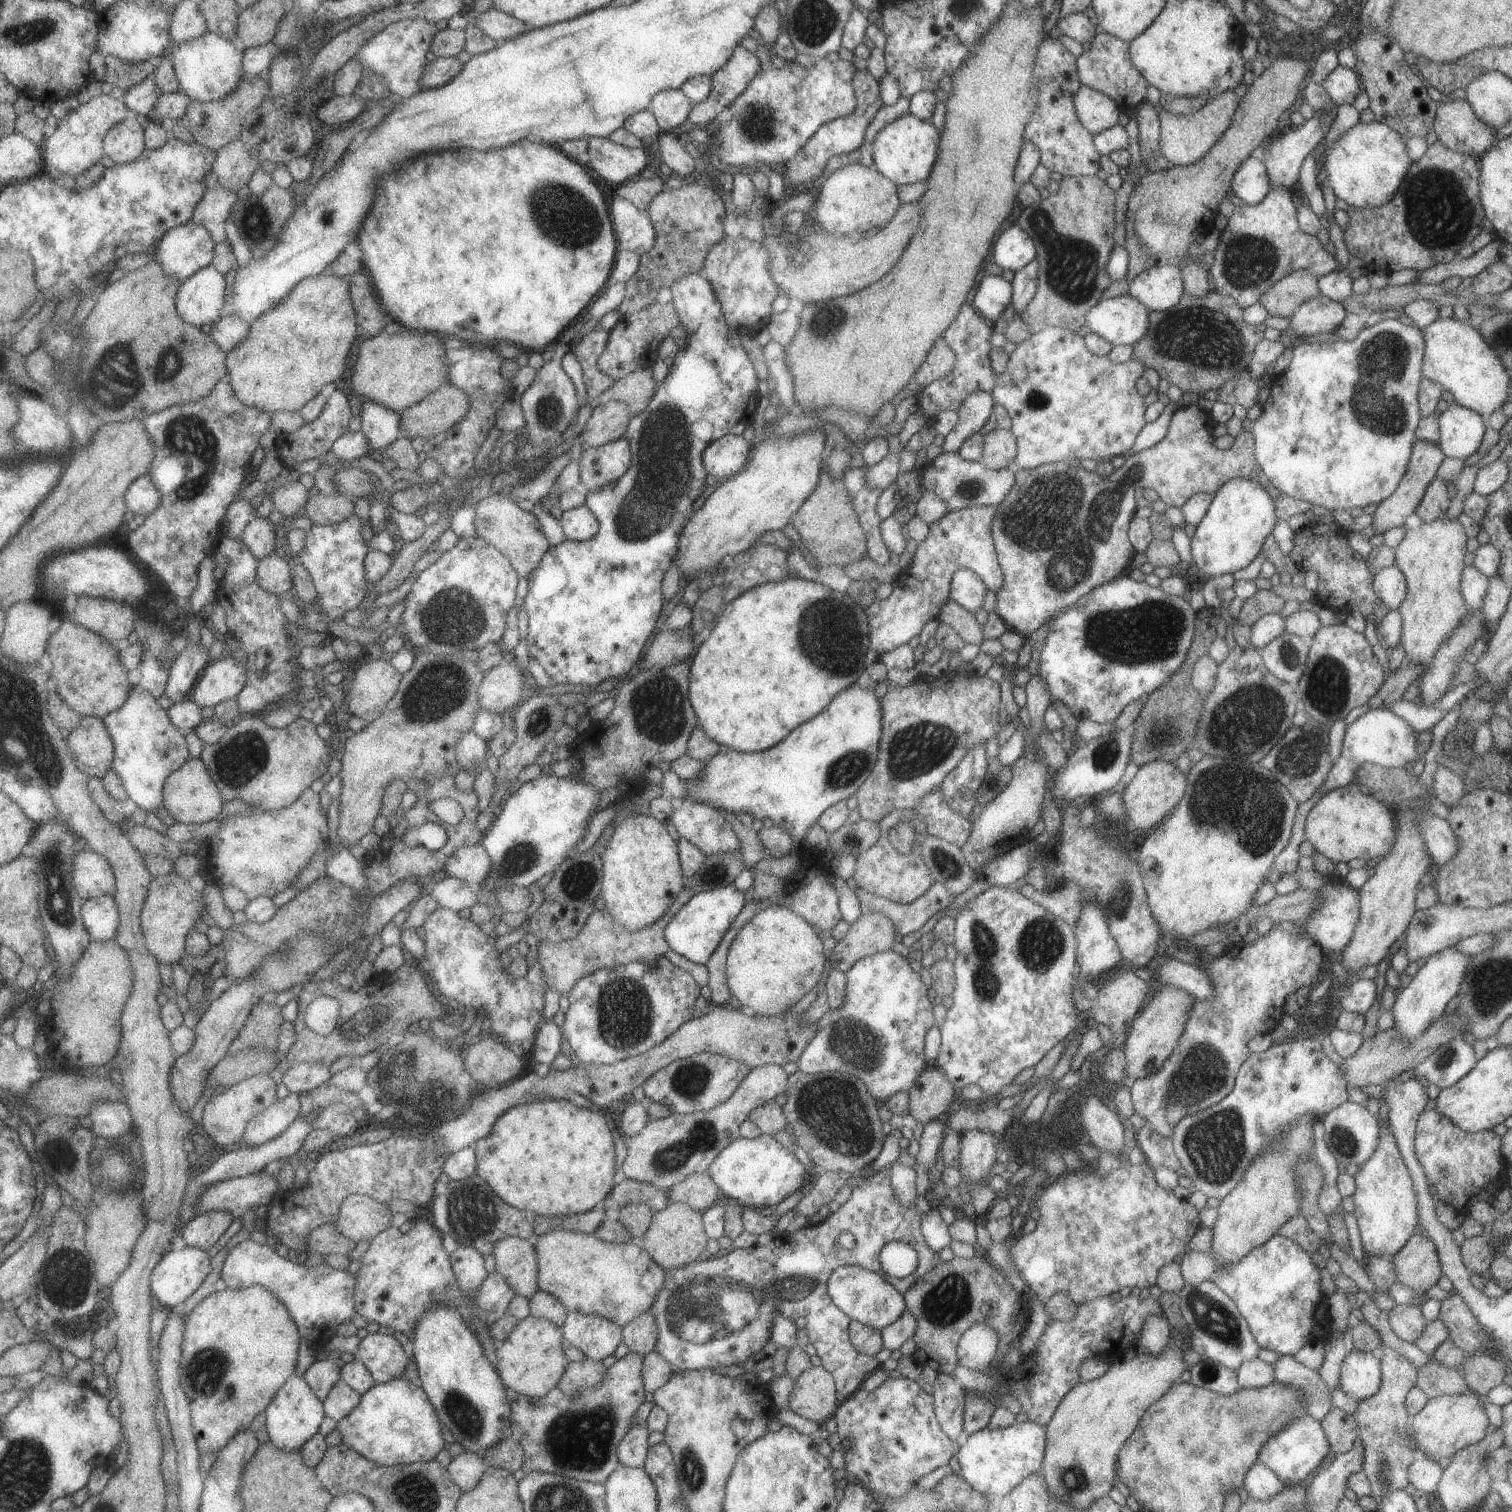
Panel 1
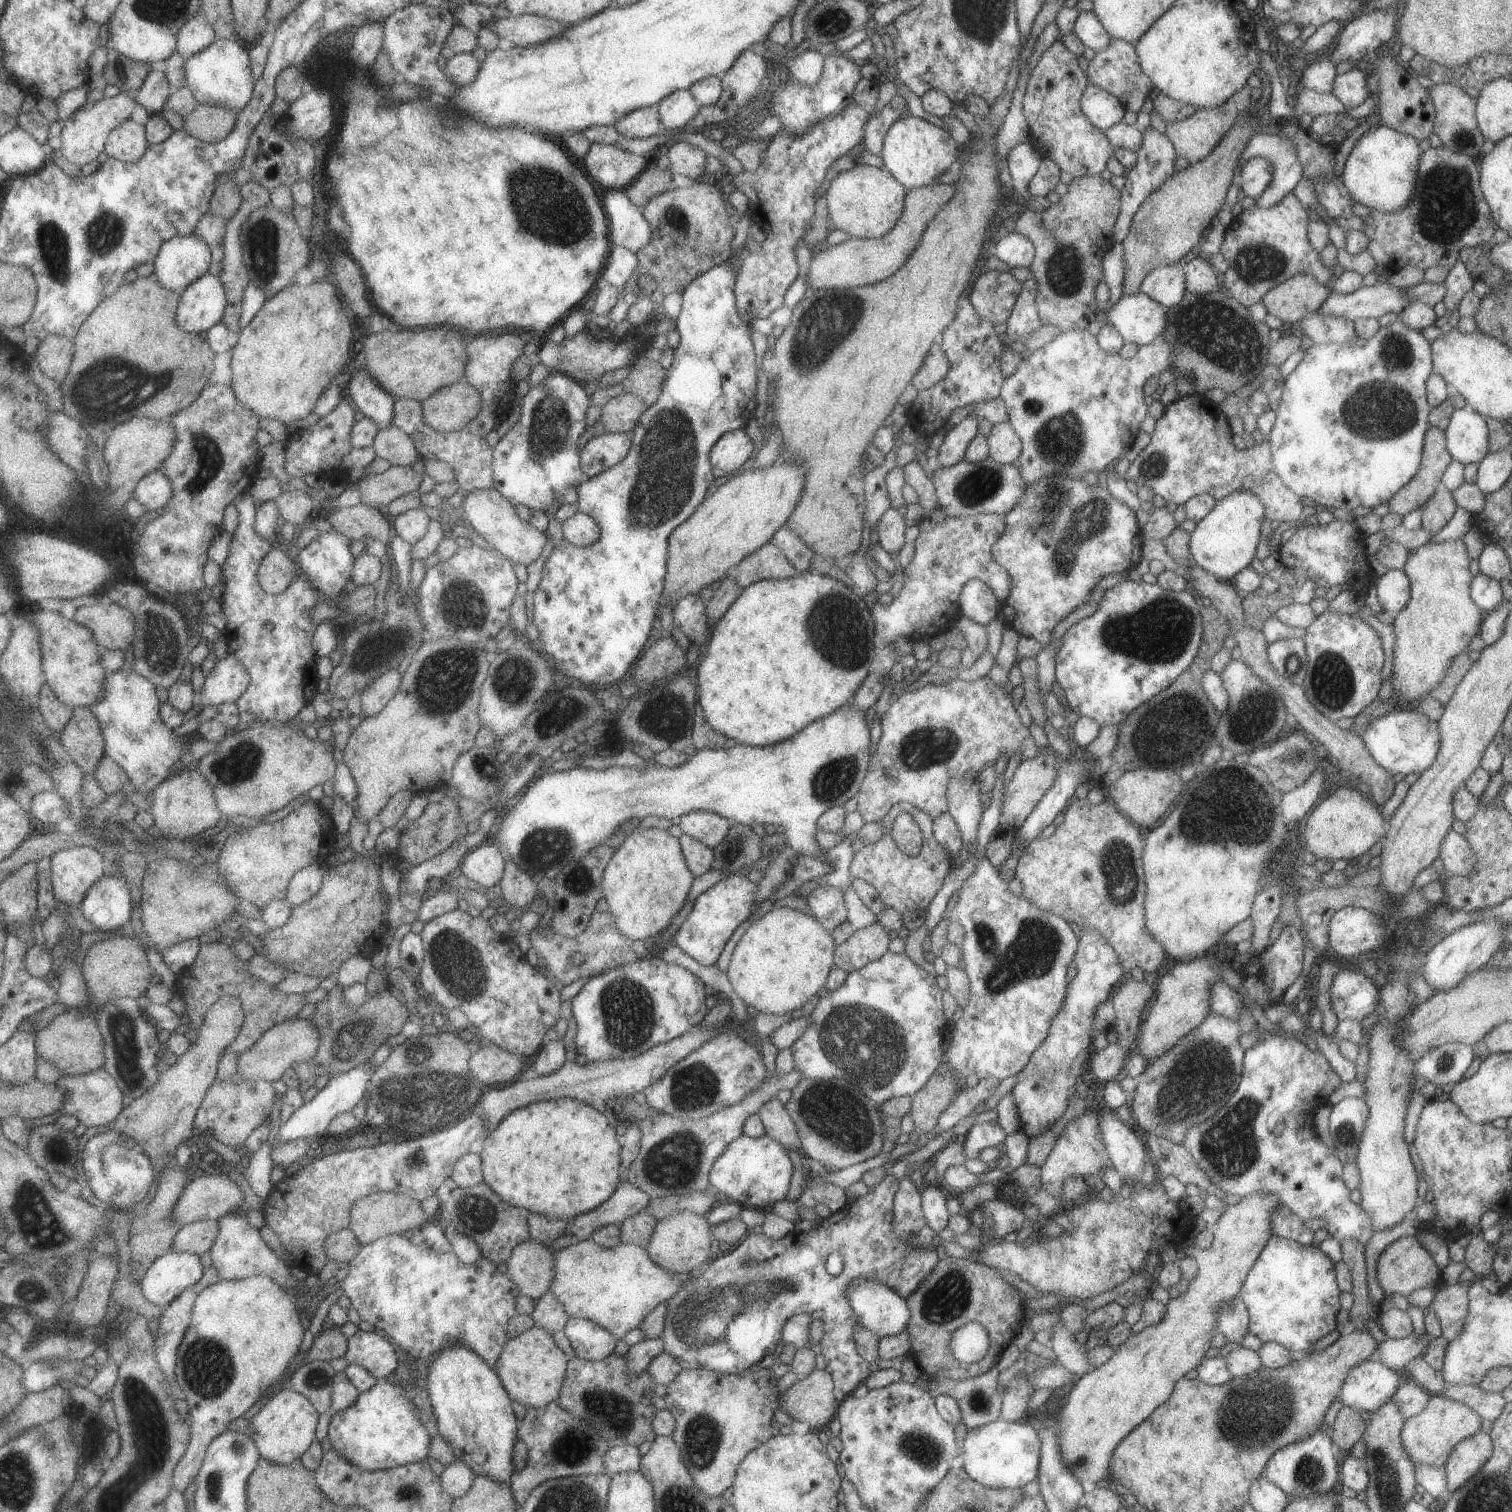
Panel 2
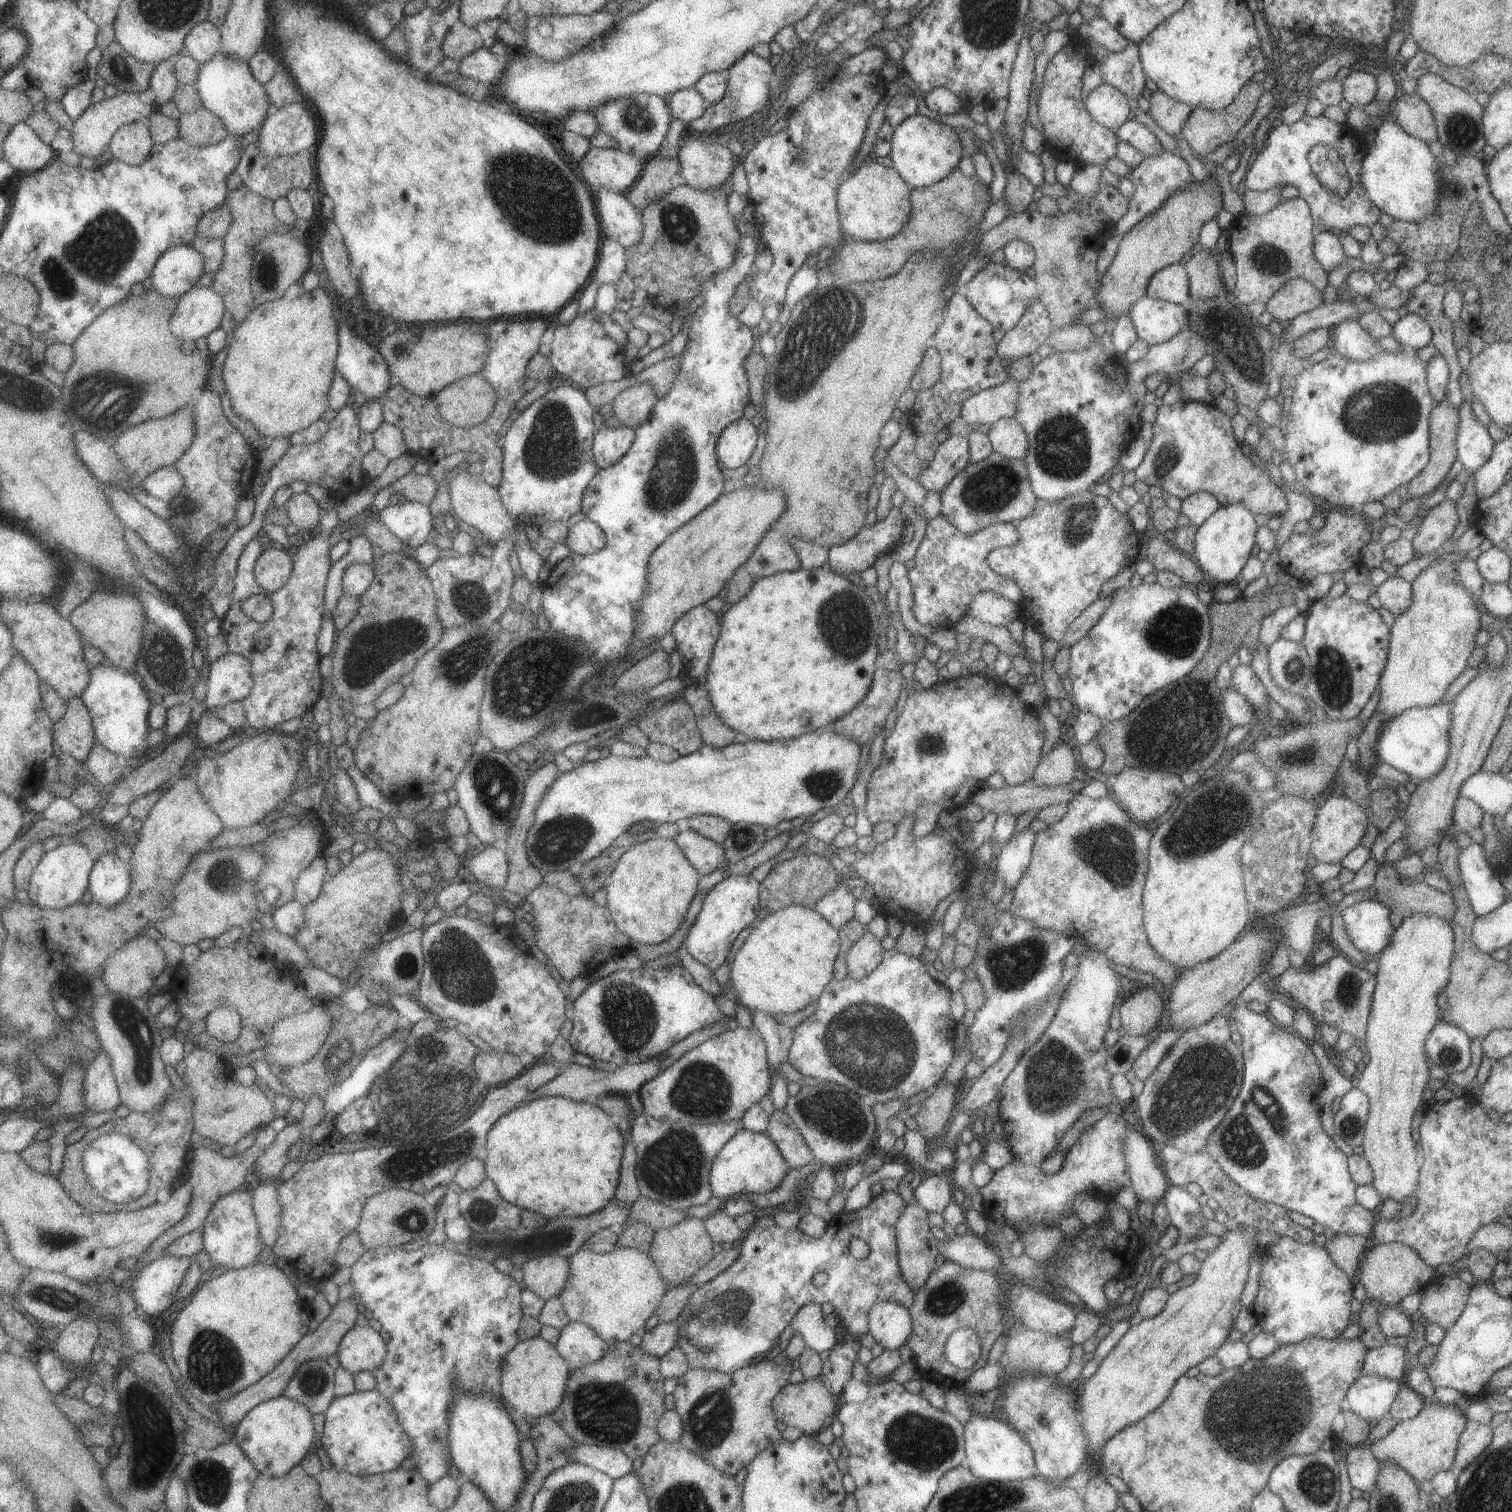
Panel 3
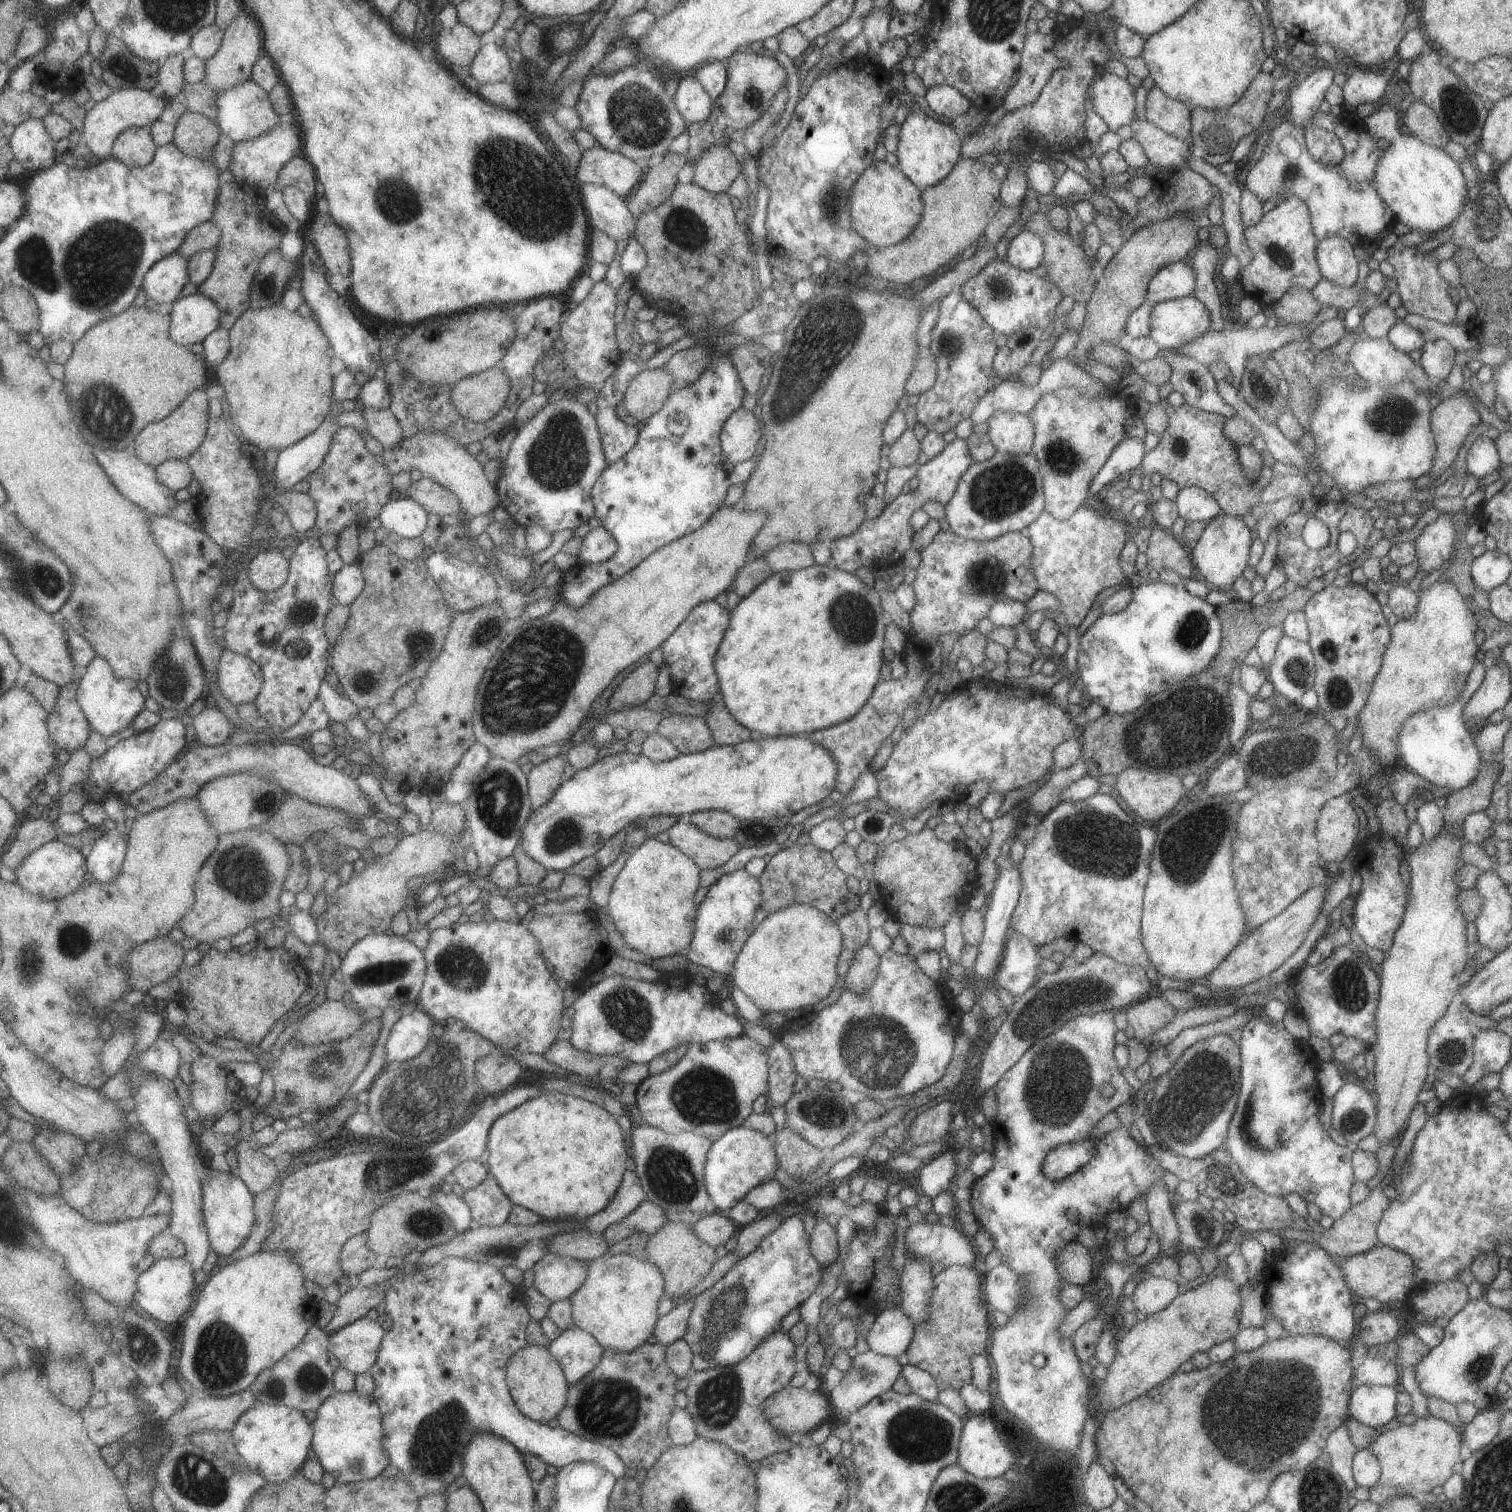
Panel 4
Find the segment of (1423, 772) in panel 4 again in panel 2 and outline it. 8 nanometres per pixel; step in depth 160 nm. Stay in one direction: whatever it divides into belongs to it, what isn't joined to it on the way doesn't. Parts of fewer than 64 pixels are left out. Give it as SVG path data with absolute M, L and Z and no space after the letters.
M1391 710L1383 716L1369 721L1367 728L1363 730L1363 734L1359 738L1376 764L1401 779L1411 773L1423 773L1431 766L1439 749L1436 717L1418 710L1398 712Z

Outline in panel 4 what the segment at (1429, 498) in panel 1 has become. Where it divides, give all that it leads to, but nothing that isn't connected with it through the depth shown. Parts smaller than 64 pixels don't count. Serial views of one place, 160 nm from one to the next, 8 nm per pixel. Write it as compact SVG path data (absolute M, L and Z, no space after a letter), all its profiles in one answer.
M1441 513L1437 520L1423 528L1417 537L1414 547L1419 571L1423 570L1429 574L1449 562L1449 554L1454 546L1454 526L1450 516L1451 514Z

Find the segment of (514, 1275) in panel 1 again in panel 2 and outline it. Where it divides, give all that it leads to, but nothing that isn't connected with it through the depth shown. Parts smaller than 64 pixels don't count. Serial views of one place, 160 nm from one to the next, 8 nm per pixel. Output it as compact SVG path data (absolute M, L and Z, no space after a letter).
M519 1242L506 1261L506 1275L515 1284L518 1296L537 1301L548 1291L553 1279L552 1252L537 1242Z

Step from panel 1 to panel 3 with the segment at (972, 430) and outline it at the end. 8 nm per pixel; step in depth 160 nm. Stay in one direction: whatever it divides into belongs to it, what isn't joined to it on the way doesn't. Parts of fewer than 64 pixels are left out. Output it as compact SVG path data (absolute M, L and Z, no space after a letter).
M950 435L938 444L929 465L920 472L919 481L926 490L941 494L949 481L969 462L967 436Z

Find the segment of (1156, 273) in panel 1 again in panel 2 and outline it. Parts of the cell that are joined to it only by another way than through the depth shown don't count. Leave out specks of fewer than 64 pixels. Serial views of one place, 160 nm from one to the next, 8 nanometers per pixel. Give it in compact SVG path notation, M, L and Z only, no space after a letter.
M1172 264L1153 268L1143 278L1138 292L1149 296L1163 308L1170 308L1177 304L1186 292L1182 268Z

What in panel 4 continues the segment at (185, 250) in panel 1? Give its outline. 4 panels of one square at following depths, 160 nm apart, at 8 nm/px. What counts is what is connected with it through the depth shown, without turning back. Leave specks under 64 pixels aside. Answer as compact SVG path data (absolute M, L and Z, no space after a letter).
M173 253L155 264L144 280L147 299L159 304L177 301L188 283L189 265L181 253Z

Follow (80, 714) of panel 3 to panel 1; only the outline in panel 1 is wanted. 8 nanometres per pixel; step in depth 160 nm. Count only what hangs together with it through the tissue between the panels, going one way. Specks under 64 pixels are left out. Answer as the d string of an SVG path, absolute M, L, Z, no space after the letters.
M82 717L80 725L66 737L78 767L90 777L103 779L116 755L105 721L101 717Z

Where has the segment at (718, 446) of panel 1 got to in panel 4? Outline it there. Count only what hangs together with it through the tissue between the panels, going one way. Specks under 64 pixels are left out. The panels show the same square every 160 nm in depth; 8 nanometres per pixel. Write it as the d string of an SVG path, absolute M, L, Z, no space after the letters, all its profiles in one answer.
M735 409L722 424L719 440L723 459L735 463L751 459L761 436L761 424L752 411Z

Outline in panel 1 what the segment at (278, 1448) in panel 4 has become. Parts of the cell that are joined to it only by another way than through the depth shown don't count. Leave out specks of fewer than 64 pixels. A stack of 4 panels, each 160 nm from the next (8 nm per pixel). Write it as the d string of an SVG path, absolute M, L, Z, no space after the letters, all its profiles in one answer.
M296 1374L283 1385L264 1413L269 1440L285 1452L302 1450L318 1434L321 1422L327 1415L324 1402L317 1396L308 1380L303 1375Z

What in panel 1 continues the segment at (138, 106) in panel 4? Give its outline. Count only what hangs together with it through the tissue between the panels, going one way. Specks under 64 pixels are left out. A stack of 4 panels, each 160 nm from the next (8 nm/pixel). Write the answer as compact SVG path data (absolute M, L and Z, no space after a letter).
M101 94L90 101L80 104L70 116L58 122L56 132L46 138L43 148L45 167L55 168L71 177L85 172L91 165L97 164L107 155L104 149L104 140L108 132L127 116L128 106L123 100Z

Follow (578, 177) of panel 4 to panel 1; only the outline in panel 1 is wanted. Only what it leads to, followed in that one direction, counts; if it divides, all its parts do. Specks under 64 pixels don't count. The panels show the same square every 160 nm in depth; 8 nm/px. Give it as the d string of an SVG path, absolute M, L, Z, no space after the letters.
M605 137L588 139L587 152L589 160L586 165L611 186L622 185L639 176L648 161L645 149L616 145Z

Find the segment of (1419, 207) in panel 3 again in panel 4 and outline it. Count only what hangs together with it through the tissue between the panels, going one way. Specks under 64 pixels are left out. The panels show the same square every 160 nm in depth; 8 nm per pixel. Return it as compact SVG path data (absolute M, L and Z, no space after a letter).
M1391 74L1380 98L1381 106L1363 119L1368 133L1374 139L1385 138L1389 141L1389 146L1383 150L1375 167L1374 185L1382 202L1394 212L1395 222L1408 226L1410 230L1435 234L1449 227L1460 215L1469 185L1457 161L1447 151L1421 142L1407 131L1403 133L1398 112L1388 98L1396 82Z

